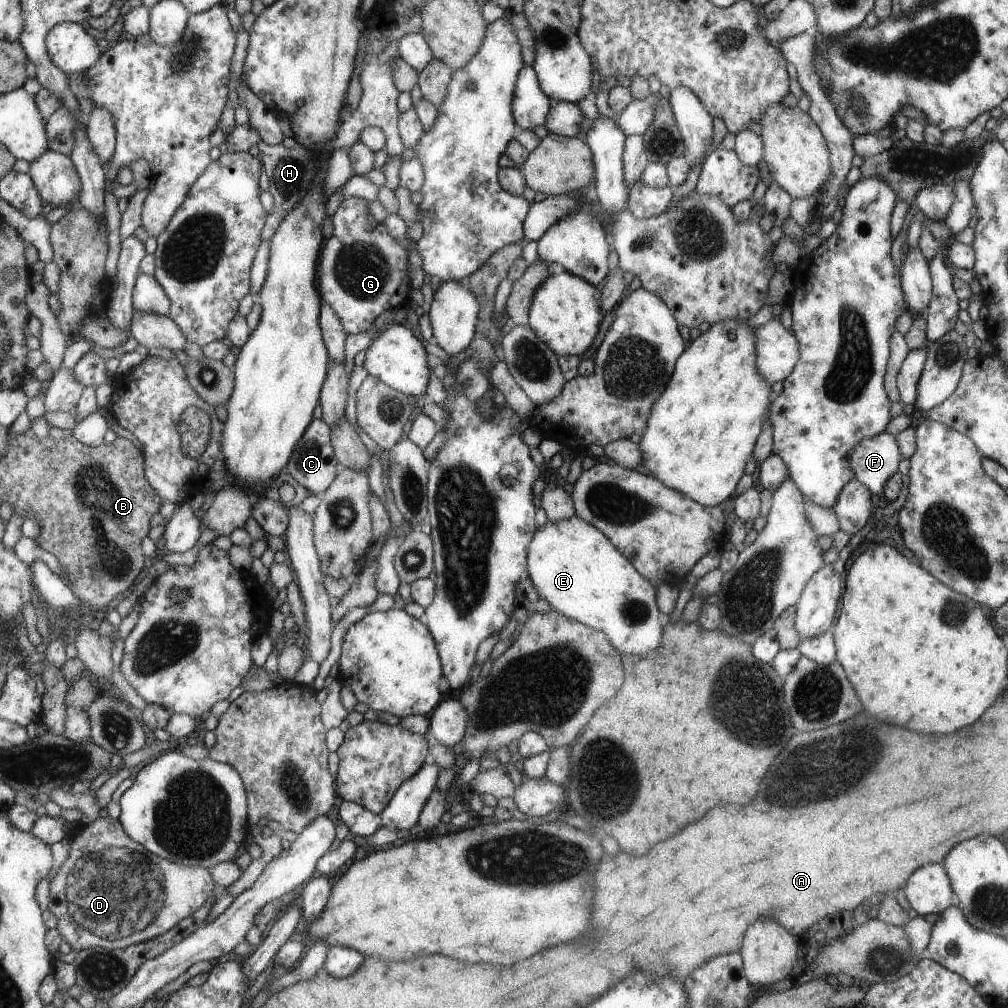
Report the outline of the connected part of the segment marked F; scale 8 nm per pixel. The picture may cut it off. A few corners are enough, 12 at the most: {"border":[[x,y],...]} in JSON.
{"border":[[883,432],[849,459],[854,479],[881,495],[902,452]]}

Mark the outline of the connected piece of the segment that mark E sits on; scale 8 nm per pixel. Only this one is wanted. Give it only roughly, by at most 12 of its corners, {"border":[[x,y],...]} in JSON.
{"border":[[575,514],[535,530],[527,572],[551,609],[619,654],[659,646],[652,582]]}

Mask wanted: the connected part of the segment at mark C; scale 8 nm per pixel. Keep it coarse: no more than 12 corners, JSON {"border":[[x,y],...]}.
{"border":[[310,421],[283,471],[319,495],[338,468],[330,427]]}

